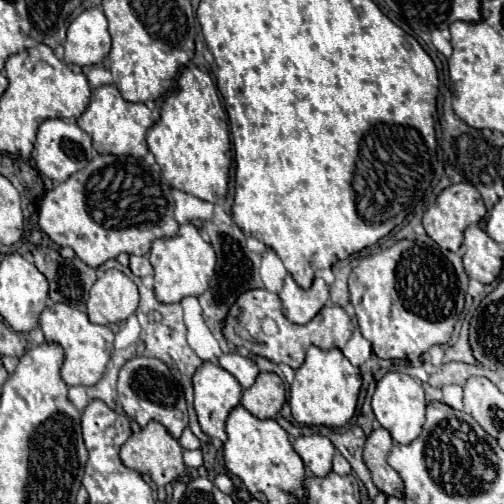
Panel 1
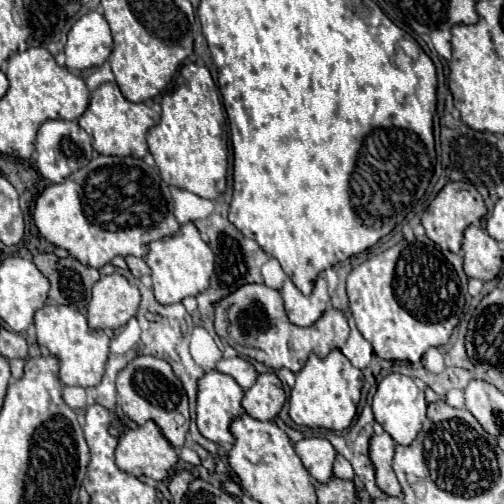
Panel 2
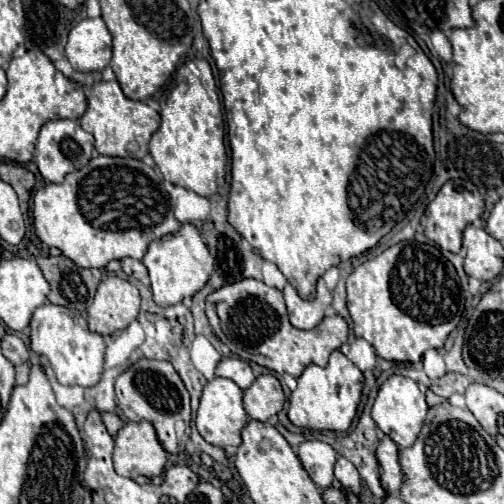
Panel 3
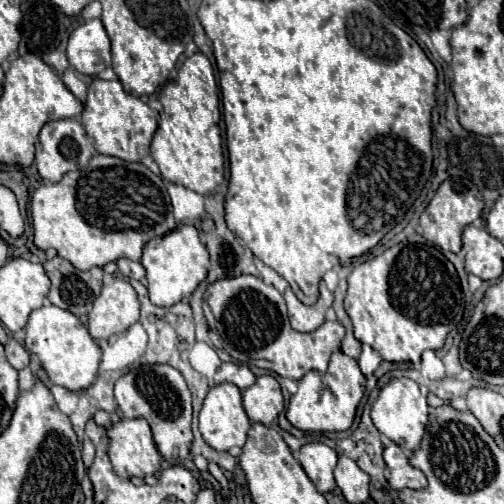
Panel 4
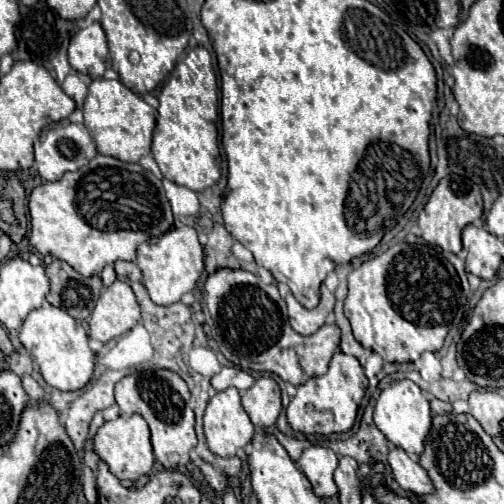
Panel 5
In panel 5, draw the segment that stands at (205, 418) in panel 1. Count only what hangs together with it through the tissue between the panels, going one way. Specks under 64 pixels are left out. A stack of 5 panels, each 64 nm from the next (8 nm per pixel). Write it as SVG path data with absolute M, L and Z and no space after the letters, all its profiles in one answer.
M236 388L216 392L204 412L204 436L208 448L218 456L234 456L238 448L250 444L254 424L240 404Z

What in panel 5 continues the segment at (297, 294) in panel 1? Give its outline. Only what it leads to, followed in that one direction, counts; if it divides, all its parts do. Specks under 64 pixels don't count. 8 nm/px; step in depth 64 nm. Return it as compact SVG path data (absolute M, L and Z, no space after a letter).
M322 286L322 296L320 296L320 304L312 310L304 308L292 294L286 296L286 304L288 304L288 316L290 316L290 324L298 334L314 334L324 322L326 322L326 314L334 308L334 294Z

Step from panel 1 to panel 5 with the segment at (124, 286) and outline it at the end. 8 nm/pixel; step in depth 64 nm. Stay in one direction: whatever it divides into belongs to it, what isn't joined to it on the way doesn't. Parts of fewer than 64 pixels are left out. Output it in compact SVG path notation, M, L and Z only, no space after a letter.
M116 280L114 284L102 290L102 296L90 314L88 334L94 340L108 342L128 332L138 322L140 322L140 306L136 302L130 284Z

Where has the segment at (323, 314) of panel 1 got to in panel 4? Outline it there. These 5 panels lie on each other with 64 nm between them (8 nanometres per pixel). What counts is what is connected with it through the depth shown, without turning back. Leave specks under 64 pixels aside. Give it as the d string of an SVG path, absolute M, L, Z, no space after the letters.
M256 276L226 278L210 284L208 304L216 316L216 332L220 336L222 348L232 356L232 360L266 368L282 378L300 380L308 370L324 372L332 352L340 348L346 332L338 320L326 320L320 328L308 334L296 332L288 322L282 294Z

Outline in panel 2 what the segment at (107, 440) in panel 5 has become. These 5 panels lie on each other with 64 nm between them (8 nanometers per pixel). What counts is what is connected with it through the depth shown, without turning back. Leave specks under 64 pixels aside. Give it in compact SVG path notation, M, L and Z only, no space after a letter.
M150 420L144 426L124 432L116 448L116 464L132 476L148 476L164 482L178 464L178 452Z

